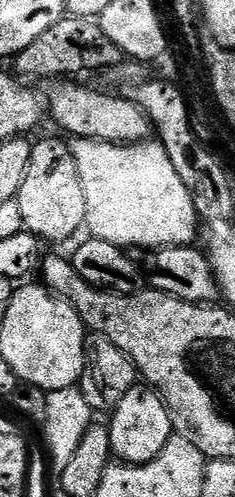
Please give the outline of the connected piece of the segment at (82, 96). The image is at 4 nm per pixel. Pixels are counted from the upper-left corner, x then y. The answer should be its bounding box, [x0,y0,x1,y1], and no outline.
[48,82,152,144]

